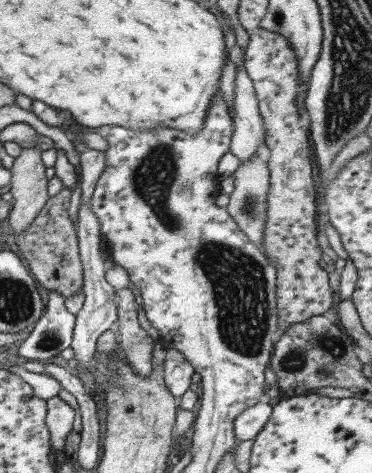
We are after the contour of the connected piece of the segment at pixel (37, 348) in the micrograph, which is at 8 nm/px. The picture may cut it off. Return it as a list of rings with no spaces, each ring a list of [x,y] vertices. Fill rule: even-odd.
[[[48,292],[48,297],[45,312],[17,349],[19,357],[45,363],[71,344],[75,316],[64,309],[64,297],[59,293]]]

